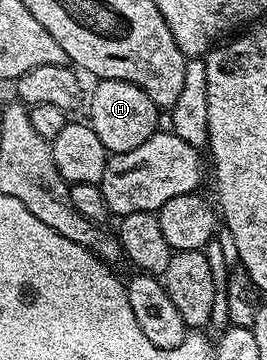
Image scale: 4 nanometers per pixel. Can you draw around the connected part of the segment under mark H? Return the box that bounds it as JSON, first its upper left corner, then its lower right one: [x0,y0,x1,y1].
[88,80,160,153]

